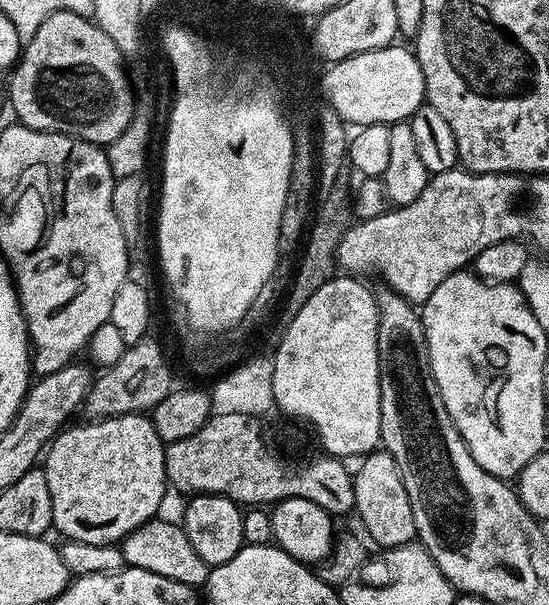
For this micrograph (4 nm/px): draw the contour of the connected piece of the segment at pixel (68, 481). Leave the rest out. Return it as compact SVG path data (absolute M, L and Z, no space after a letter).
M139 413L137 415L117 415L111 419L95 419L93 421L82 421L79 427L67 426L58 432L48 444L48 450L44 455L44 470L48 481L48 493L52 493L52 527L56 532L62 534L63 540L88 541L88 545L104 545L105 543L118 543L125 539L128 533L132 533L140 525L144 525L149 519L155 518L162 507L162 498L168 492L166 482L166 448L167 444L162 442L160 433L156 433L156 425L149 414Z

